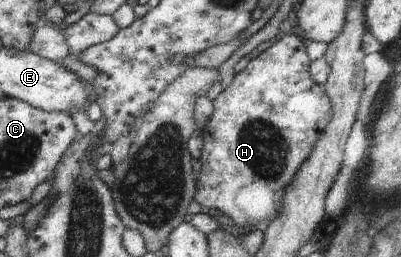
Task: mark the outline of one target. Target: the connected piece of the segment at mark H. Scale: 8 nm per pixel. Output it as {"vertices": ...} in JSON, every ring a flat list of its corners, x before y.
{"vertices":[[283,36,234,75,230,85,212,101,214,113,209,127,201,131,204,147,198,160,203,171,196,181,195,201,201,208,222,211,237,227,265,230,267,223,281,217,285,190,297,177,301,165,311,157,313,145,332,119,332,105,324,89,313,81,306,46,299,36]]}

